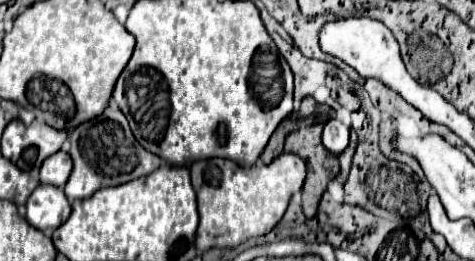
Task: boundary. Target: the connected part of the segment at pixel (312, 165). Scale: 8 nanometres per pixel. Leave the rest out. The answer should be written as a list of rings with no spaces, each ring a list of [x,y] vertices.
[[[320,123],[288,133],[284,149],[288,153],[296,153],[298,157],[302,157],[310,169],[302,187],[302,209],[306,217],[314,217],[318,209],[318,201],[326,189],[326,183],[332,177],[336,177],[340,171],[338,157],[334,157],[322,145]]]

